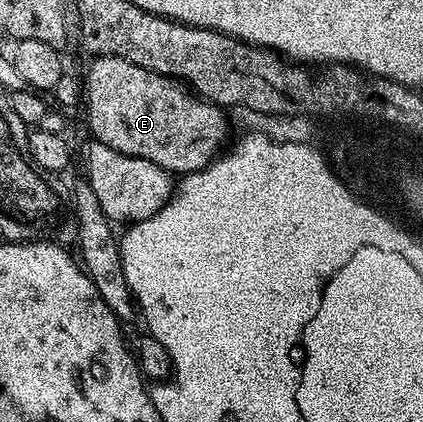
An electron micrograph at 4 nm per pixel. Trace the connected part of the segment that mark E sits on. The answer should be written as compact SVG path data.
M98 55L91 62L88 76L82 79L82 99L86 107L88 103L88 127L92 130L91 138L95 142L105 143L110 149L130 157L144 158L169 173L202 171L221 150L220 142L228 135L228 119L224 116L227 114L216 104L201 99L185 84L142 69L122 57Z

